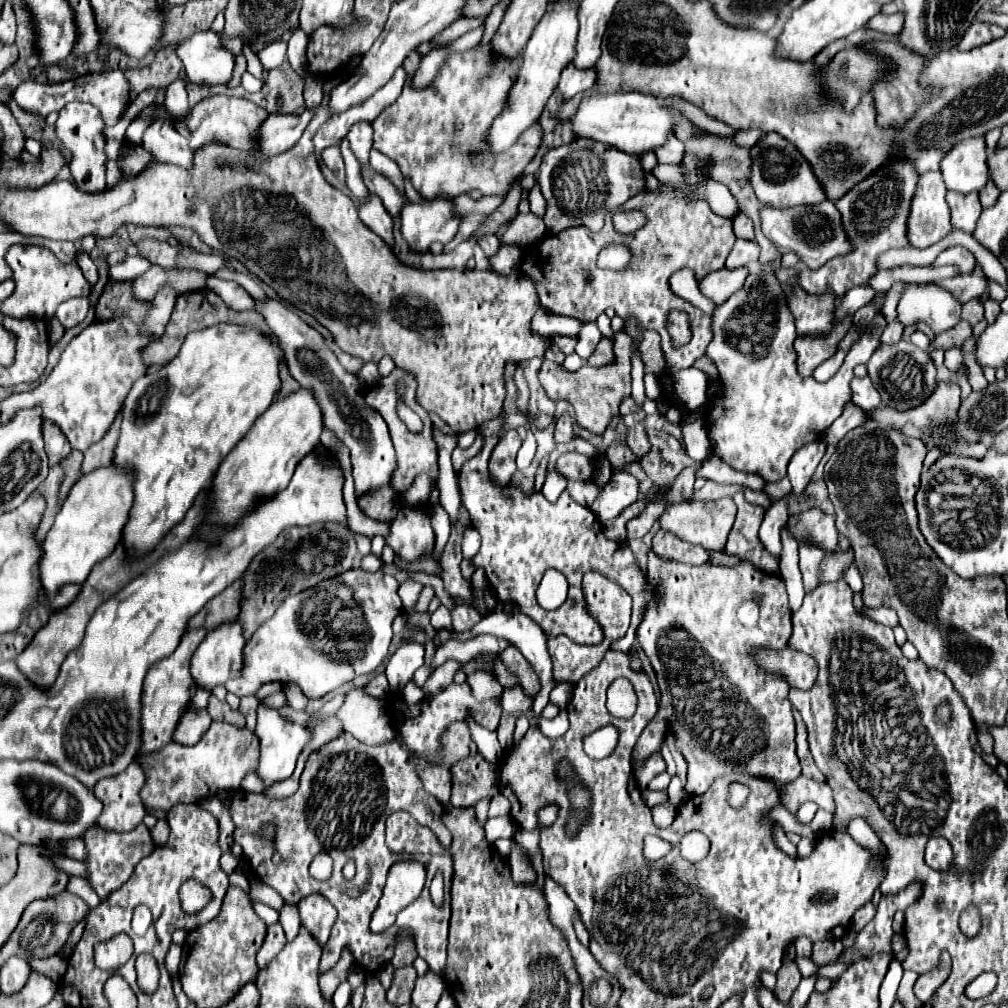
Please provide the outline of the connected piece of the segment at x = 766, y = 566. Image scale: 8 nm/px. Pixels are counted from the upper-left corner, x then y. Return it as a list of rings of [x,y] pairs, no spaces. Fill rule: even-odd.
[[[742,492],[735,493],[732,499],[736,504],[737,513],[732,527],[734,533],[728,535],[728,541],[734,541],[734,545],[730,545],[730,549],[728,549],[728,543],[726,543],[724,551],[730,555],[738,555],[744,561],[752,561],[758,569],[778,575],[776,557],[772,557],[762,547],[758,533],[756,533],[756,529],[762,523],[762,517],[756,513],[756,507],[745,500]]]

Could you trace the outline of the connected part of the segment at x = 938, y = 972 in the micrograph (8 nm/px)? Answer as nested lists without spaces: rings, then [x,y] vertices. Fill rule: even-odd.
[[[944,951],[941,953],[940,965],[934,969],[934,971],[924,973],[924,975],[918,977],[918,981],[916,981],[916,985],[914,985],[916,997],[918,997],[922,1003],[926,1003],[926,1001],[934,995],[934,991],[940,987],[940,983],[942,983],[944,979],[947,979],[950,974],[950,969],[950,955]]]

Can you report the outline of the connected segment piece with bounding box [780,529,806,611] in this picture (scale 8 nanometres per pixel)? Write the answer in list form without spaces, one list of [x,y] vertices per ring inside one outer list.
[[[782,529],[782,545],[784,545],[784,553],[780,559],[780,575],[788,589],[790,609],[798,611],[806,593],[802,587],[802,575],[798,569],[798,543],[794,539],[790,539],[786,529]]]

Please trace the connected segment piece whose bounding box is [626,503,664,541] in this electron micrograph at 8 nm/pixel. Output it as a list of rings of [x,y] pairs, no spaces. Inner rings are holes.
[[[652,503],[638,517],[630,519],[628,525],[626,525],[628,527],[628,541],[644,537],[650,531],[650,527],[654,525],[654,521],[662,515],[662,509],[664,509],[664,503],[662,505],[660,503]]]

